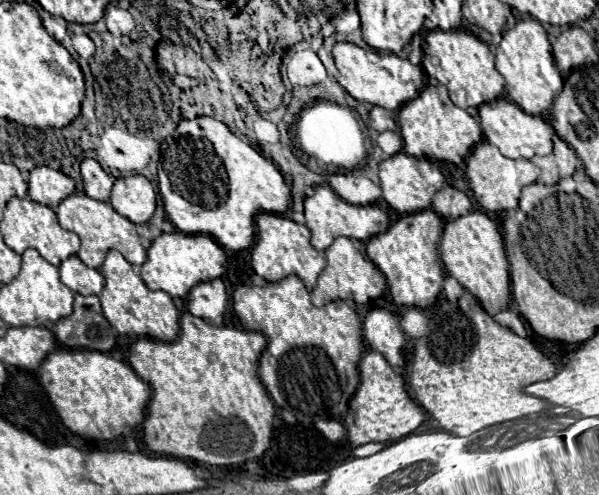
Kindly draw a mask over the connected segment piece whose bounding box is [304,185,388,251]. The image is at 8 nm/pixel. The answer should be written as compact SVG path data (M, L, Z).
M318 185L314 189L314 195L306 197L306 201L304 201L304 217L306 217L306 227L312 233L312 245L318 251L328 249L332 245L332 241L336 237L340 237L340 235L350 237L350 239L358 239L358 241L368 241L372 235L384 233L388 229L388 215L380 207L346 203L328 185Z

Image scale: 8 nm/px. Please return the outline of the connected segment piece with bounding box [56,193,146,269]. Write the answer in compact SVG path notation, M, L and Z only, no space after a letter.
M68 195L56 209L56 215L60 219L60 225L68 231L74 231L80 237L80 251L78 257L84 265L92 269L100 269L104 263L104 257L110 249L120 251L128 263L142 265L146 261L146 249L140 243L140 235L134 227L134 223L126 217L122 217L110 203L102 203L96 199L90 199L88 195Z

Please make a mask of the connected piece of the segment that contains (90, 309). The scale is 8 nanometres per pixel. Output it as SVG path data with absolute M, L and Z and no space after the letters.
M74 295L74 313L56 321L54 335L66 347L84 347L96 351L110 351L116 343L116 331L112 341L112 325L106 321L106 317L102 329L102 307L96 295Z

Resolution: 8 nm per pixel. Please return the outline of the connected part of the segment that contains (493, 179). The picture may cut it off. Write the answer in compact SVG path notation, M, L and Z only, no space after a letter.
M480 141L472 149L466 175L474 191L474 197L482 205L484 211L508 211L508 209L518 207L522 187L534 183L540 175L540 169L530 159L508 159L488 141Z

